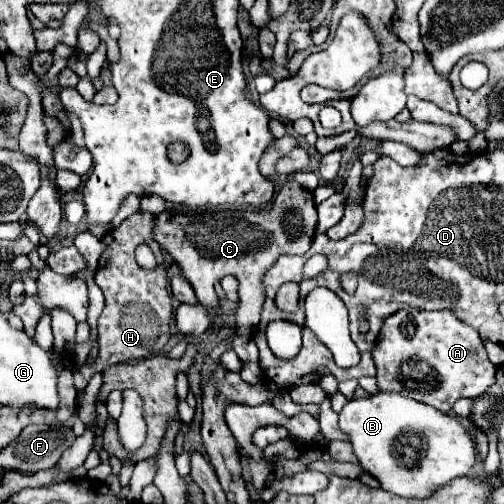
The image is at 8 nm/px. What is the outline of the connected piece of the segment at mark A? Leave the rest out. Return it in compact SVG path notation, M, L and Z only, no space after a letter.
M399 310L389 316L379 332L379 340L373 346L373 362L377 368L377 386L379 392L399 392L405 398L429 404L439 412L449 412L459 398L477 398L495 382L495 366L489 362L483 348L483 340L471 328L461 324L451 310Z

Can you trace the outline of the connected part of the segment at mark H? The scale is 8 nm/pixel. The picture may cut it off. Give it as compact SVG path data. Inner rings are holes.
M138 211L123 220L117 228L107 232L103 238L105 250L99 258L95 282L105 292L105 308L97 320L99 356L93 364L95 372L101 372L119 362L155 356L169 342L169 322L173 306L167 292L167 272L163 266L159 244L153 244L151 248L159 260L155 270L143 270L135 262L135 248L139 244L149 246L149 242L155 242L153 228L154 216L149 212Z

